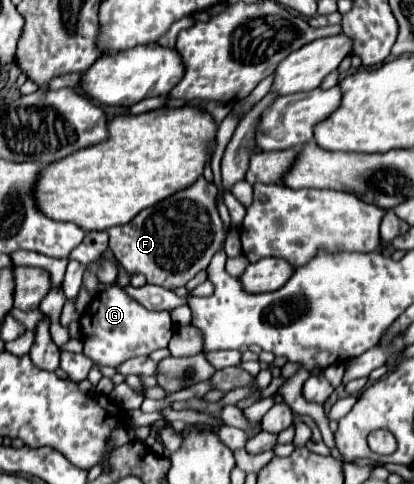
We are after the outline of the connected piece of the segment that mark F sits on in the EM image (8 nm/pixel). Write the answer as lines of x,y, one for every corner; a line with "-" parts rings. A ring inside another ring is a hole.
197,178
195,186
187,186
187,190
179,190
179,194
171,194
171,198
141,210
127,226
115,226
109,232
109,248
117,262
131,274
143,274
147,284
167,290
185,286
199,270
207,268
223,240
223,222
217,212
217,188
205,178

